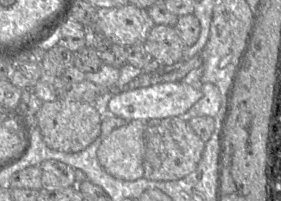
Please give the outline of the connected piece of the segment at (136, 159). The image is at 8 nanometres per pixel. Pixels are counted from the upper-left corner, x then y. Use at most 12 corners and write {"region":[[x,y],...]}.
{"region":[[132,120],[100,144],[97,158],[111,176],[144,177],[147,121]]}

